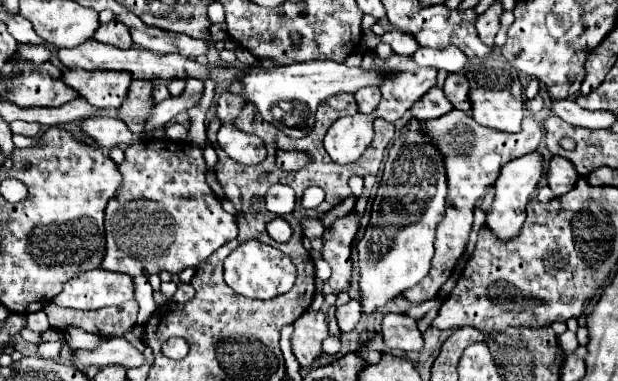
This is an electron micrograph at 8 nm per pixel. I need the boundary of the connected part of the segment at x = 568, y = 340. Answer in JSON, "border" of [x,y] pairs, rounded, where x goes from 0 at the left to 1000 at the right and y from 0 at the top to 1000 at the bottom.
{"border":[[[917,866],[917,871],[911,871],[911,877],[905,882],[905,903],[908,903],[908,913],[914,919],[914,929],[927,929],[927,924],[934,919],[934,908],[937,908],[934,882],[930,882],[930,871],[924,871],[924,866]]]}

